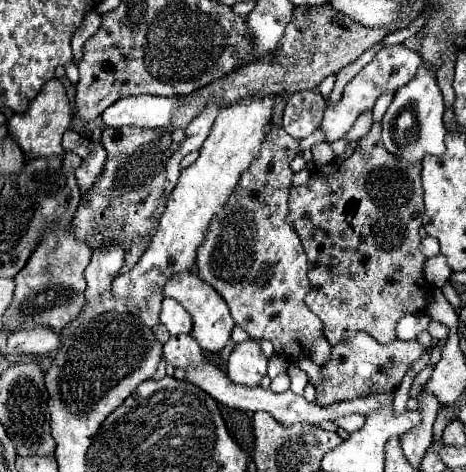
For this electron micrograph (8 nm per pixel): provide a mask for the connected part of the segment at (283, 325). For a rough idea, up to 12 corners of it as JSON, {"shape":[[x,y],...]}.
{"shape":[[297,139],[261,155],[199,247],[199,277],[289,361],[323,335],[287,221]]}

